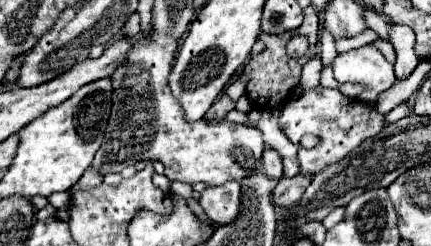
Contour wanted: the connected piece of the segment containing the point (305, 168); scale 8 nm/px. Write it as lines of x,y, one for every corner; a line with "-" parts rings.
316,86
304,92
300,98
292,98
280,112
280,128
290,138
290,142
298,144
304,134
318,134
320,144
316,148
298,148
300,172
302,174
318,174
326,166
346,158
356,146
360,146
366,138
376,136
384,128
384,116
376,112
372,104
364,104
360,100
348,98
340,94
336,88

